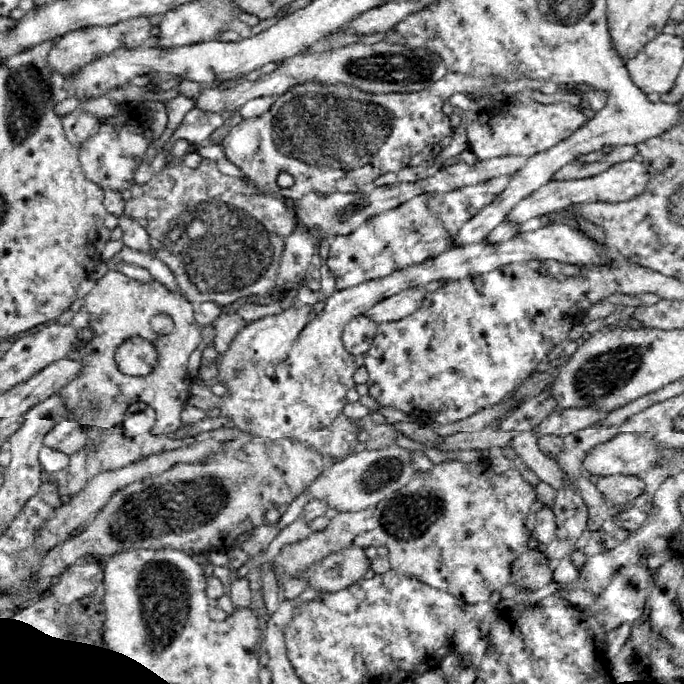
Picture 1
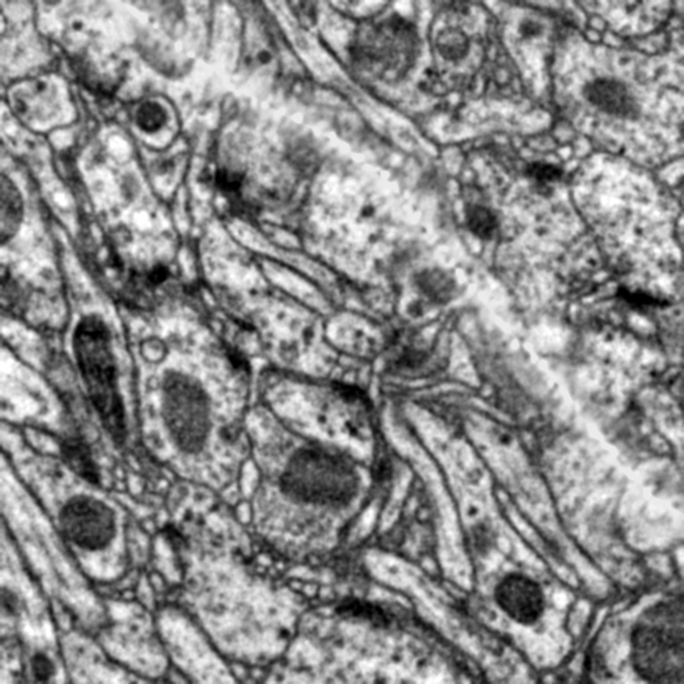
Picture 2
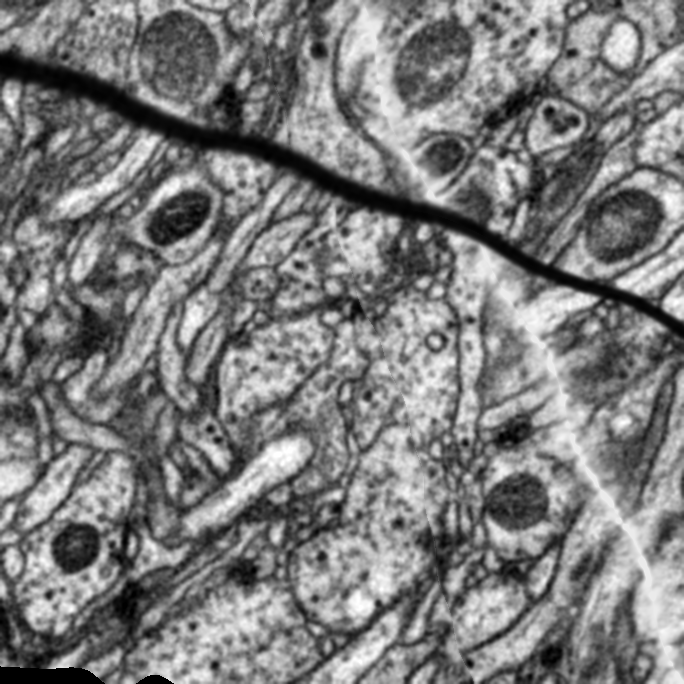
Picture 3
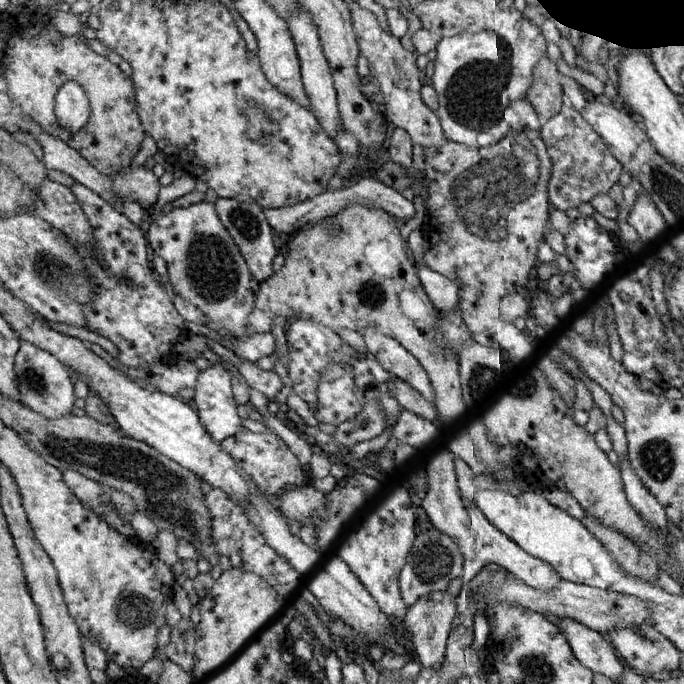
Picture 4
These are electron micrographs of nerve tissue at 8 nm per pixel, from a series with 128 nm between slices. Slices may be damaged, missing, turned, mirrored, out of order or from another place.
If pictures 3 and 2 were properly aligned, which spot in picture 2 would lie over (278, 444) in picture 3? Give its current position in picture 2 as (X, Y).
(319, 501)

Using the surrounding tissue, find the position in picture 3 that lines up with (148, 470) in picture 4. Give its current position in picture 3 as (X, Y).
(524, 358)

